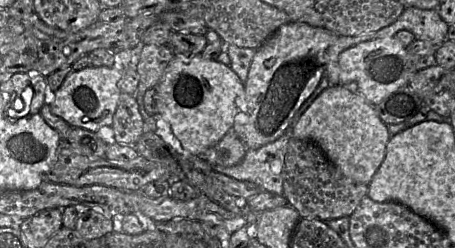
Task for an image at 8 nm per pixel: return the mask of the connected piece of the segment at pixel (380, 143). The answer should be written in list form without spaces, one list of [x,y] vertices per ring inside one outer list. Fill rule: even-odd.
[[[330,85],[294,124],[292,137],[313,141],[344,176],[368,185],[385,158],[391,135],[375,106],[361,94],[343,85]]]

